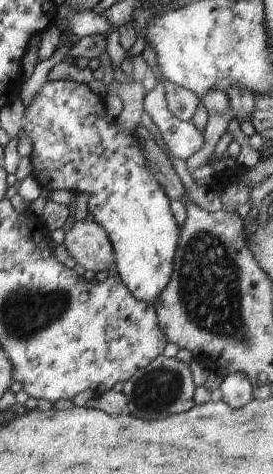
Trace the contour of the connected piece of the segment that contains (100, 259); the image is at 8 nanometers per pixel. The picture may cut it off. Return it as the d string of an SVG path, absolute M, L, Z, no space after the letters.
M93 219L75 222L65 234L63 245L76 263L93 273L107 271L116 262L106 231Z

